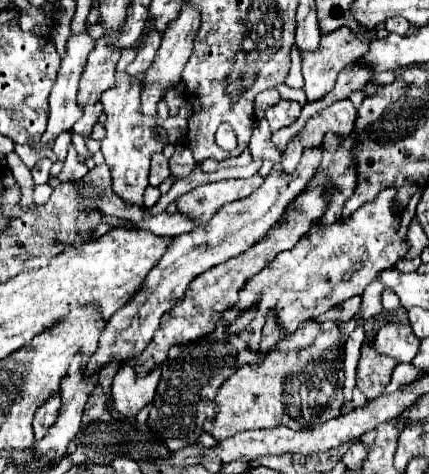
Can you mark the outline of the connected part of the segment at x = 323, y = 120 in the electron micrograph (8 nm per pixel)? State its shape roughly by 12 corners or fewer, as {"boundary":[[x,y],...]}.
{"boundary":[[349,100],[309,118],[287,144],[283,168],[293,172],[303,150],[317,148],[327,132],[349,136],[357,110]]}

